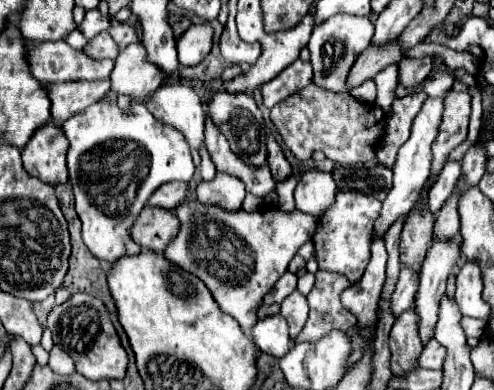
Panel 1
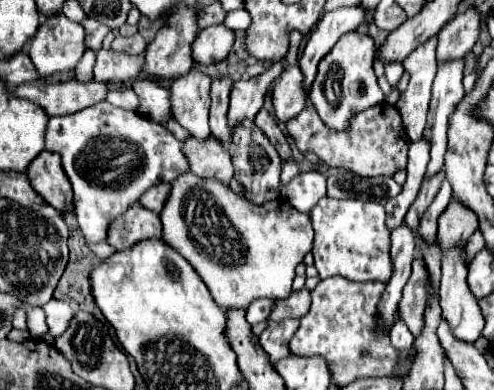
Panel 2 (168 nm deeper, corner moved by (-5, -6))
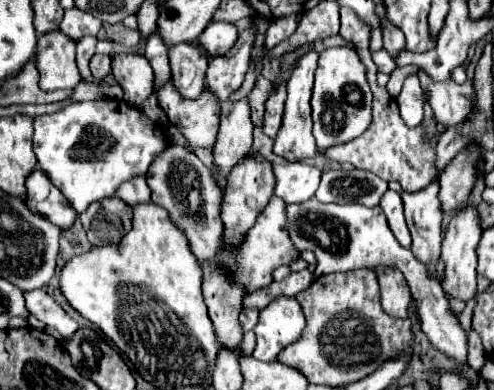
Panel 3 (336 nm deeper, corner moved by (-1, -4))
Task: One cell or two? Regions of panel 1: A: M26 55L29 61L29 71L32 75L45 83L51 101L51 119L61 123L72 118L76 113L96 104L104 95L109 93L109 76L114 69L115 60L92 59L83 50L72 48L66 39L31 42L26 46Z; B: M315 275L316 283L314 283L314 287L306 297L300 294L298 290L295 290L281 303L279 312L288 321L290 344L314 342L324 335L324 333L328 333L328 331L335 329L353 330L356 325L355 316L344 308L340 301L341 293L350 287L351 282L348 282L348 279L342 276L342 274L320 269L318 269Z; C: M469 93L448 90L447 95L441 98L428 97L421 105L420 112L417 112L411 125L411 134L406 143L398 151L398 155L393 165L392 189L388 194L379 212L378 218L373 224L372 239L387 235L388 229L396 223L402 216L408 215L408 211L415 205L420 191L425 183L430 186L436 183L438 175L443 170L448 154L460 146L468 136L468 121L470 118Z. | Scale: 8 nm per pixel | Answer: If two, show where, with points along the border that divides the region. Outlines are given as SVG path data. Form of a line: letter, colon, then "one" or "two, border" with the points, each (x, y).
A: two, border (108, 79), (76, 80), (45, 84)
B: two, border (306, 297), (308, 314), (303, 328), (295, 338), (295, 342)
C: two, border (443, 97), (442, 114), (437, 127), (437, 133), (430, 146), (431, 160), (427, 181)

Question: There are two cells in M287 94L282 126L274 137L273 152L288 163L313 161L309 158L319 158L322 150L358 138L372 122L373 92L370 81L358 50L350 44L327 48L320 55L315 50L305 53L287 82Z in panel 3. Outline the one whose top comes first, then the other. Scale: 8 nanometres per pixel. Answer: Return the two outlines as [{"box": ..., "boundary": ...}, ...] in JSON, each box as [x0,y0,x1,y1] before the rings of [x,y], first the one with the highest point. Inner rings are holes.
[{"box":[310,44,372,153],"boundary":[[[347,44],[323,50],[314,74],[310,100],[312,136],[316,141],[318,153],[361,136],[372,122],[372,101],[370,81],[356,47]]]},{"box":[273,50,319,163],"boundary":[[[309,50],[297,62],[291,78],[287,82],[287,99],[285,113],[283,114],[282,126],[274,137],[273,152],[283,157],[288,163],[297,161],[313,161],[313,156],[319,158],[316,141],[312,136],[312,108],[310,100],[314,85],[314,74],[318,66],[319,55],[315,50]]]}]

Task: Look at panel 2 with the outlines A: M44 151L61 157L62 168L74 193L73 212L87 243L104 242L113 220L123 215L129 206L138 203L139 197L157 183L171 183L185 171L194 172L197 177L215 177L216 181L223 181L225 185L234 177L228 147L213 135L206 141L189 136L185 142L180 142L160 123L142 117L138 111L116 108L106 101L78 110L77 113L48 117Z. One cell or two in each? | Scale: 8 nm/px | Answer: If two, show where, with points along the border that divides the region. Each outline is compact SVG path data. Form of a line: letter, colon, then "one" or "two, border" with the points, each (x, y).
A: two, border (182, 142), (181, 150), (187, 159), (190, 170)

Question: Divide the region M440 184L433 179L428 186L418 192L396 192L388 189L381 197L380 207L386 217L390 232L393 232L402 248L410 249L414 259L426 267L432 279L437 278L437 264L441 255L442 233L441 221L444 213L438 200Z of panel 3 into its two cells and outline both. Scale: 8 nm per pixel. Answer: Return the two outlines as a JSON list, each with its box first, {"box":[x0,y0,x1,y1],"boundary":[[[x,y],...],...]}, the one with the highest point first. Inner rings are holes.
[{"box":[400,178,444,279],"boundary":[[[436,178],[433,179],[433,182],[430,182],[428,186],[425,186],[425,188],[418,192],[400,192],[406,224],[408,230],[410,230],[410,236],[412,236],[410,250],[413,253],[414,259],[426,267],[427,274],[430,275],[432,279],[437,278],[437,264],[439,264],[441,255],[443,235],[441,233],[441,221],[444,218],[444,213],[438,200],[439,189],[440,184]]]},{"box":[380,189,412,249],"boundary":[[[388,189],[381,197],[380,207],[385,214],[390,232],[393,232],[398,244],[401,244],[402,248],[411,249],[412,236],[406,224],[400,192]]]}]

